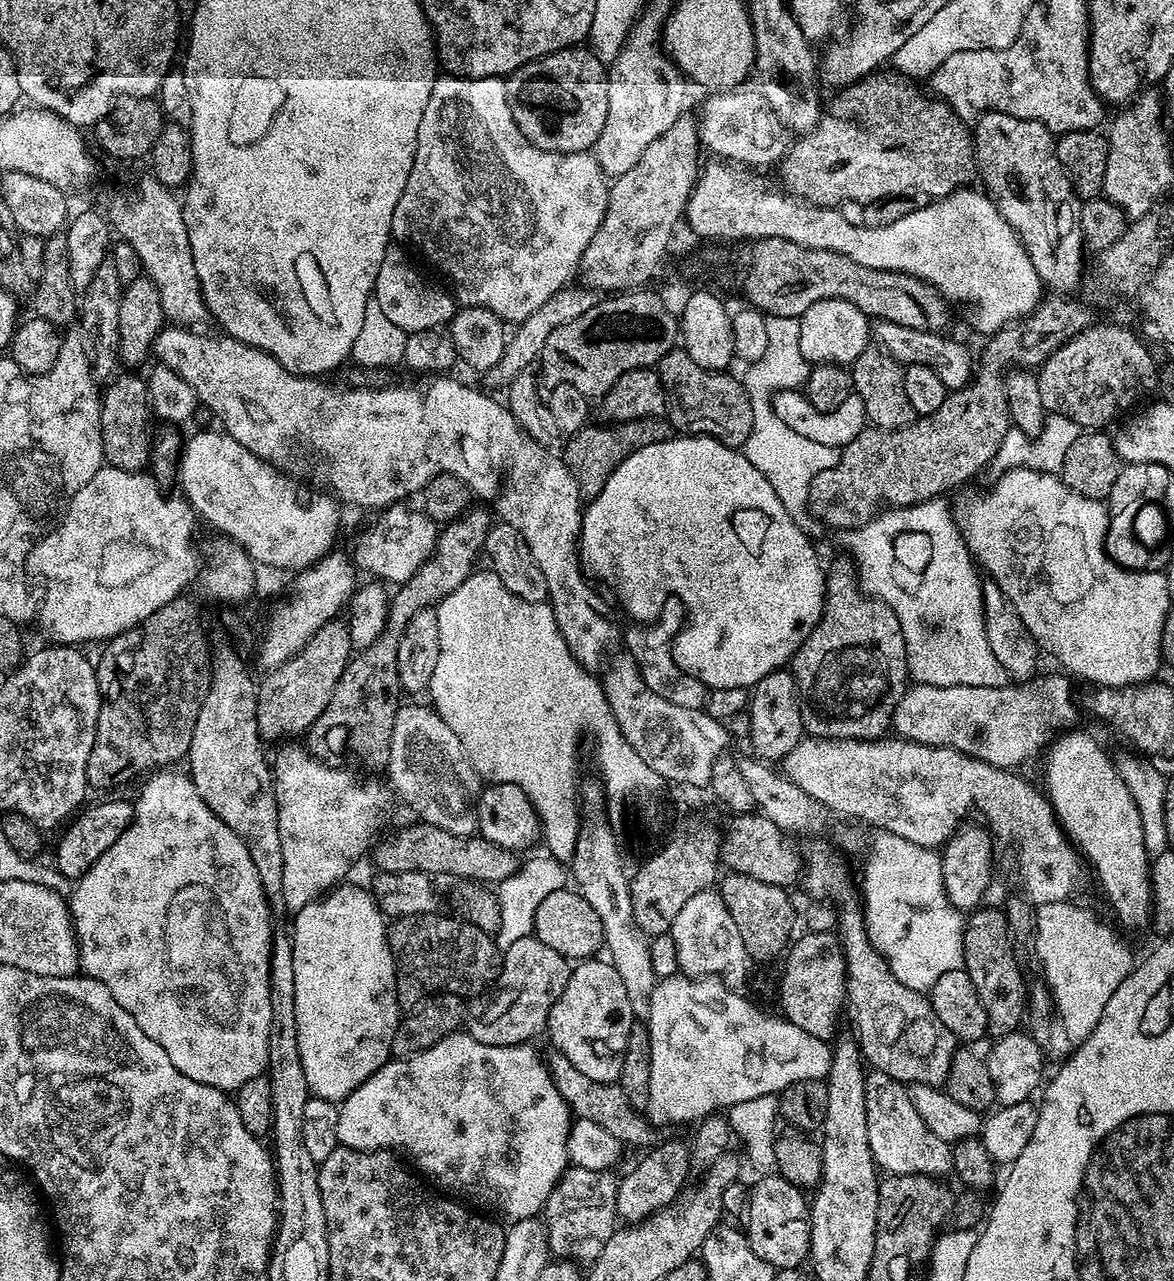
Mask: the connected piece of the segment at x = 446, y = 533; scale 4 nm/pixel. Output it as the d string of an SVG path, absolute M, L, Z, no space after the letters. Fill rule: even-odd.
M475 508L439 529L436 548L427 562L391 593L383 634L349 659L342 678L338 678L334 686L334 694L330 694L330 702L306 733L306 747L317 760L335 761L335 756L342 755L349 748L364 759L368 768L383 769L387 765L394 718L402 706L402 689L396 665L402 634L417 614L431 609L451 592L458 590L458 586L462 586L464 579L477 567L476 555L481 555L484 539L494 523L494 516L491 511L488 513Z

